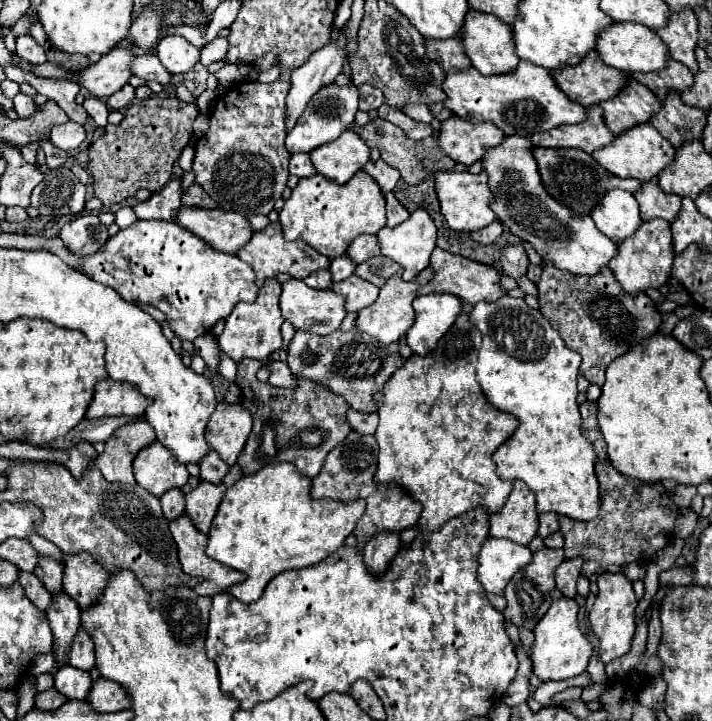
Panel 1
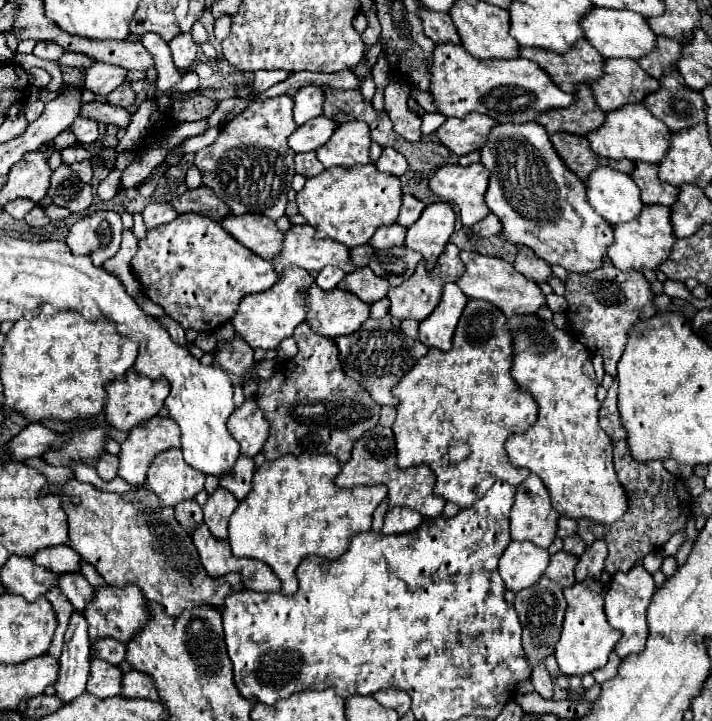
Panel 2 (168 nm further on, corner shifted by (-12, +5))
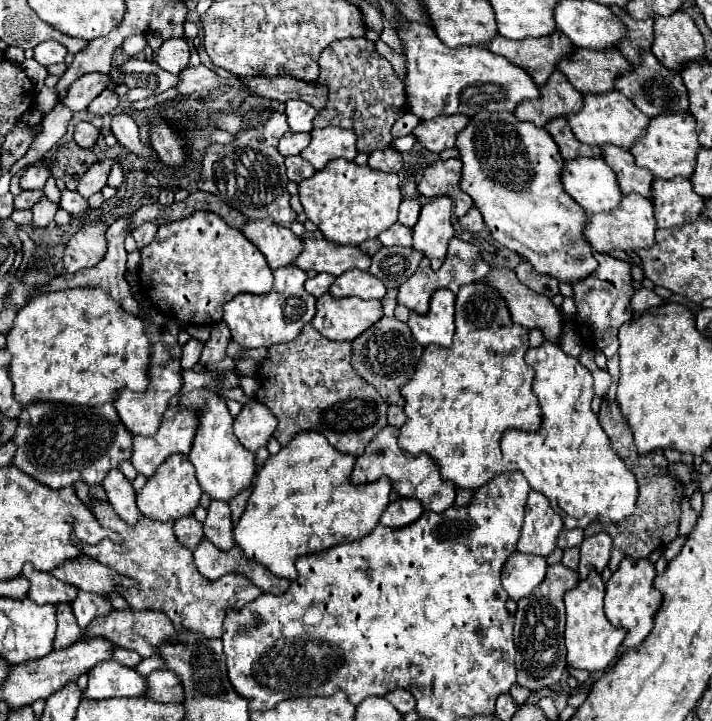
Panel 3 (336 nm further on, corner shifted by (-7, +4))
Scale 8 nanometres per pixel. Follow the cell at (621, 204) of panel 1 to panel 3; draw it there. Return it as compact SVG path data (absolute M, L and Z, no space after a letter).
M601 159L565 161L561 181L565 191L585 209L587 215L609 213L619 207L623 191L615 171Z

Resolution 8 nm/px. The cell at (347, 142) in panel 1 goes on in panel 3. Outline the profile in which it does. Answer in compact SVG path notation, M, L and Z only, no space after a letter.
M339 127L313 129L311 143L301 155L319 171L327 165L327 161L333 161L339 157L353 161L357 155L355 143L357 143L355 131L339 129Z

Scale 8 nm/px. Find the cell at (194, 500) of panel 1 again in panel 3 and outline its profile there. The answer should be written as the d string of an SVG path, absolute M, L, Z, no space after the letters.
M213 499L207 509L207 519L203 523L205 537L219 549L231 549L233 543L233 521L231 511L225 501Z

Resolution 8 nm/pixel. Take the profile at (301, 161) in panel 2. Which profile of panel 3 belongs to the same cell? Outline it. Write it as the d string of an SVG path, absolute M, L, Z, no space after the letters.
M301 155L285 157L285 165L287 165L287 177L295 183L301 183L303 179L313 177L313 173L315 173L315 167L307 159L303 159Z

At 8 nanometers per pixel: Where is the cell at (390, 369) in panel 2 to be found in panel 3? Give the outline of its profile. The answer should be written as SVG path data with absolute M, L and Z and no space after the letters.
M381 317L379 323L375 323L373 327L369 327L367 331L363 331L359 337L355 337L351 341L353 347L353 357L351 357L351 365L357 371L357 375L371 383L377 393L387 399L385 403L389 405L403 405L403 397L401 397L401 387L411 379L411 375L415 373L415 365L423 353L423 345L415 343L409 325L397 321L397 319L389 319L389 317Z

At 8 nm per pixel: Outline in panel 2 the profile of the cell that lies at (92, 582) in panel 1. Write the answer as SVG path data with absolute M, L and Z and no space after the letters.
M132 584L124 588L106 586L106 588L96 588L94 598L86 606L84 616L88 620L90 642L96 642L96 638L116 638L126 644L128 640L132 640L132 636L136 636L148 624L150 610L148 610L148 600L140 590L136 590L136 586Z

